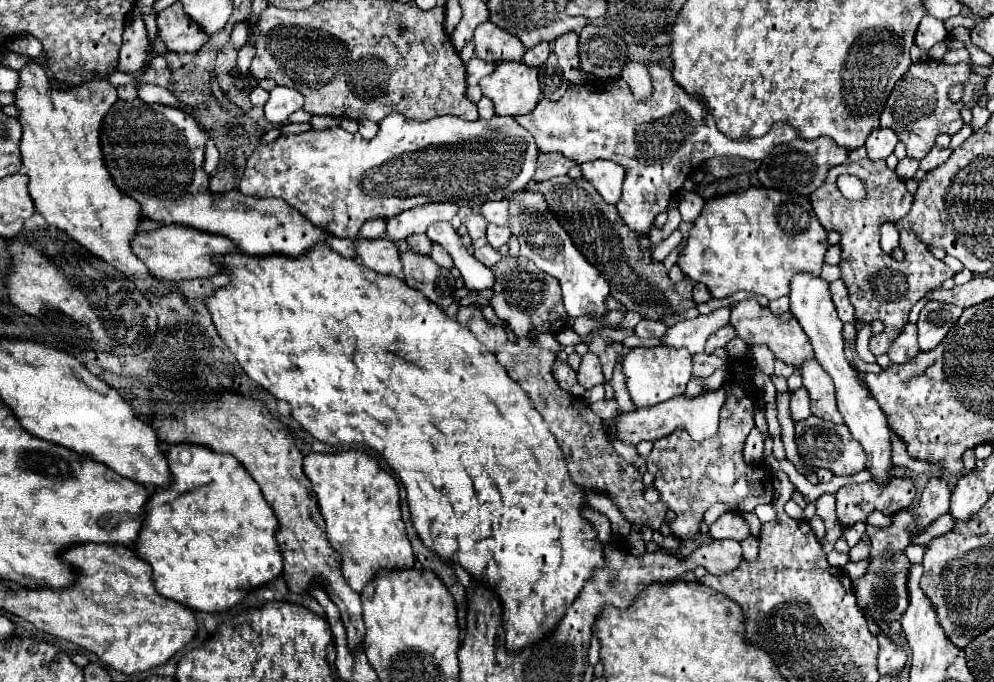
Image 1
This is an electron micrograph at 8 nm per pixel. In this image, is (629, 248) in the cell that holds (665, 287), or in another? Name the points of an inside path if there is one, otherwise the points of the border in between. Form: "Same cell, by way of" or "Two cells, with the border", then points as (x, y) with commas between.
Same cell, by way of (641, 271)

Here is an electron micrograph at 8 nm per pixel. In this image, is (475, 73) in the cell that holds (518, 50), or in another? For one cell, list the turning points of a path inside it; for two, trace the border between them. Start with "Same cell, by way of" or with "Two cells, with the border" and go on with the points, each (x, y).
Two cells, with the border (475, 55), (484, 61), (496, 64)

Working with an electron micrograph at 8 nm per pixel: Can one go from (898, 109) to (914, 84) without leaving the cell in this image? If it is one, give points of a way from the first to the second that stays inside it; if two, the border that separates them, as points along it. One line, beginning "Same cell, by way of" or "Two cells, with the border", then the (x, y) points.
Same cell, by way of (911, 102)

